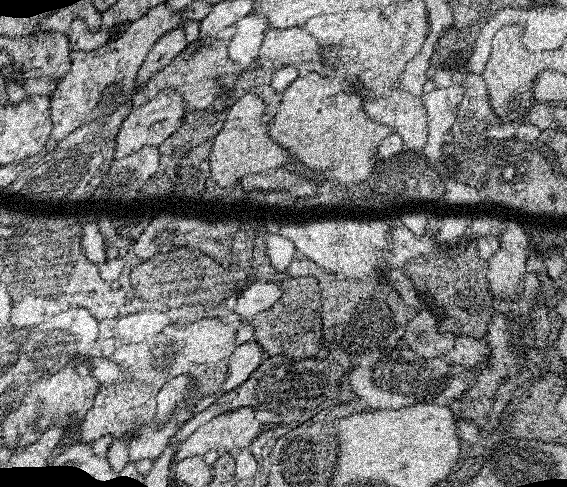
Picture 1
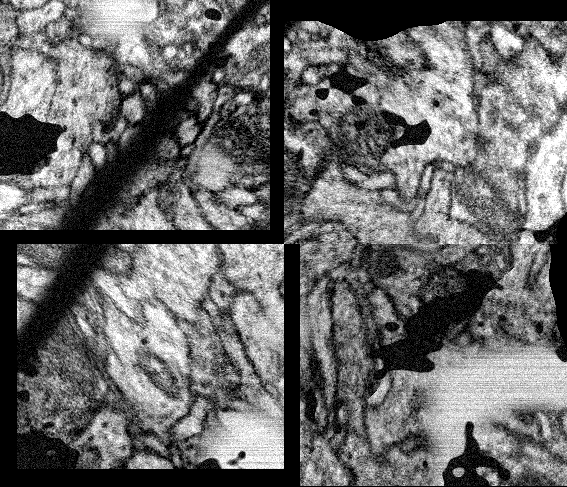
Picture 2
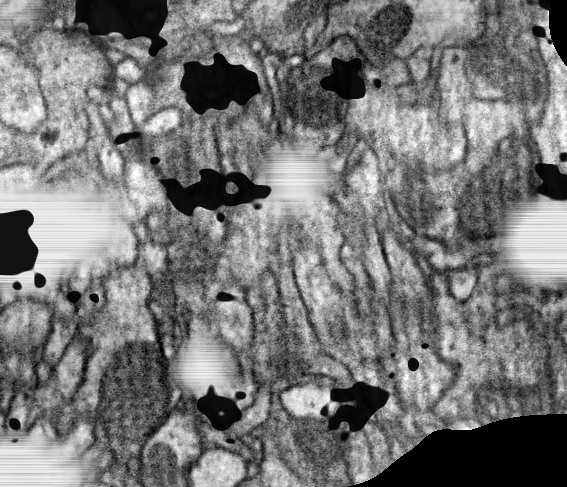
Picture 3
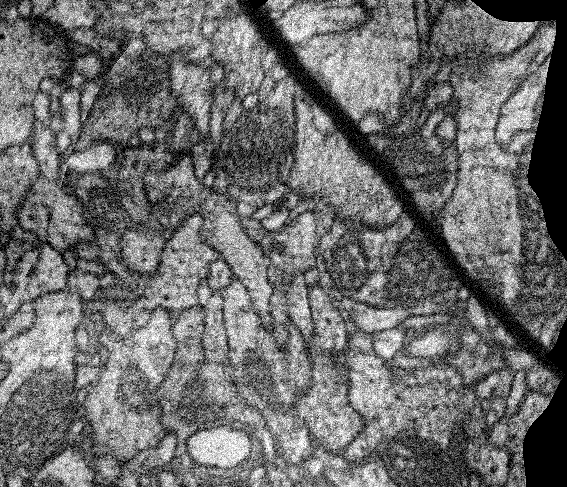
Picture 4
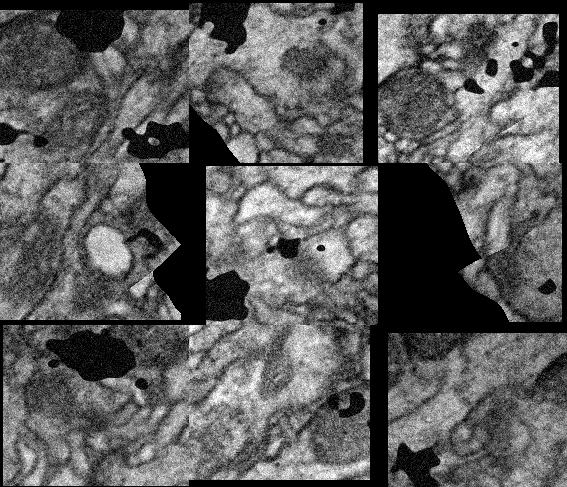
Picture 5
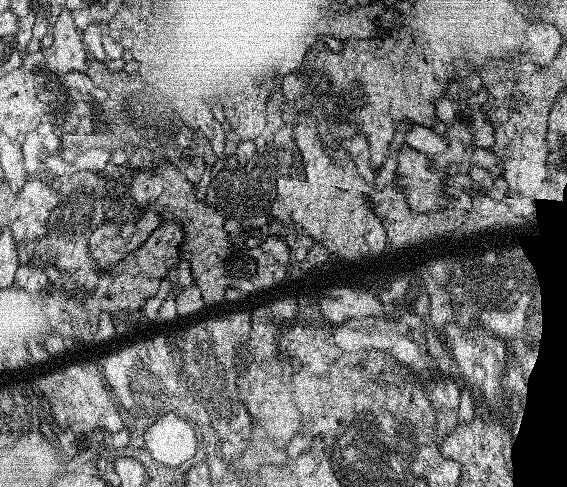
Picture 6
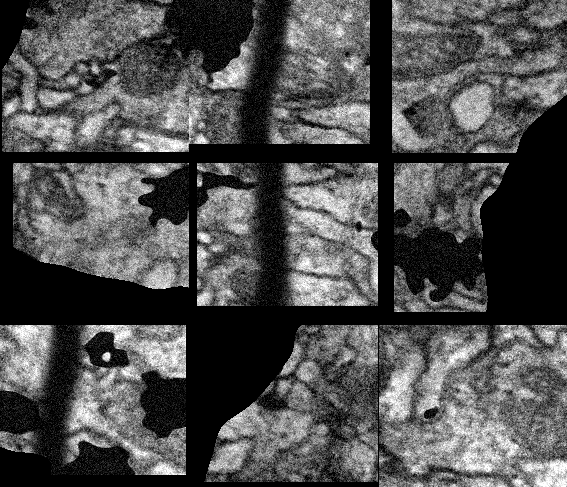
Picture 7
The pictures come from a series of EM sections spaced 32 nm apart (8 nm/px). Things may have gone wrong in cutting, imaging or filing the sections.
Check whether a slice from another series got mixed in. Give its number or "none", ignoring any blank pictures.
1

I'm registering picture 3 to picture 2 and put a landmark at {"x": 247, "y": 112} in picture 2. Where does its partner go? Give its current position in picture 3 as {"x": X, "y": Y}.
{"x": 302, "y": 75}

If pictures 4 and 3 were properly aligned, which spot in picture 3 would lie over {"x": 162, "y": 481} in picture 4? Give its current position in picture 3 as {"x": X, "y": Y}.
{"x": 263, "y": 438}

